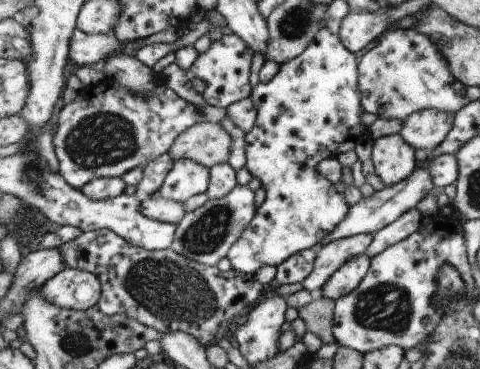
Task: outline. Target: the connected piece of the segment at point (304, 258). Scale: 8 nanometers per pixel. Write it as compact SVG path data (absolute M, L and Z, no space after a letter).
M307 249L291 255L277 267L275 279L282 285L303 283L314 271L314 264L318 255L317 249Z

